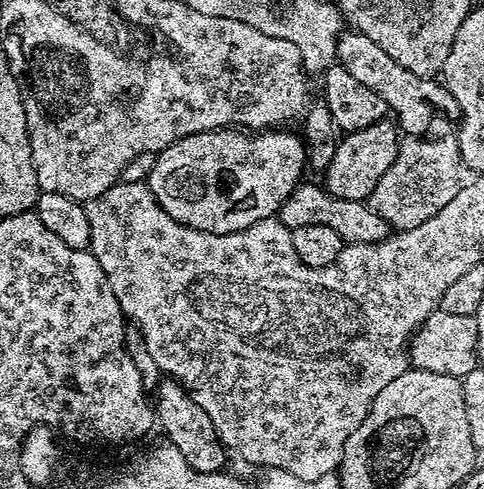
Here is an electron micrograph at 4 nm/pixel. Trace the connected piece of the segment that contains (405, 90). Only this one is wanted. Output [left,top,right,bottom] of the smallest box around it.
[337,31,459,130]

